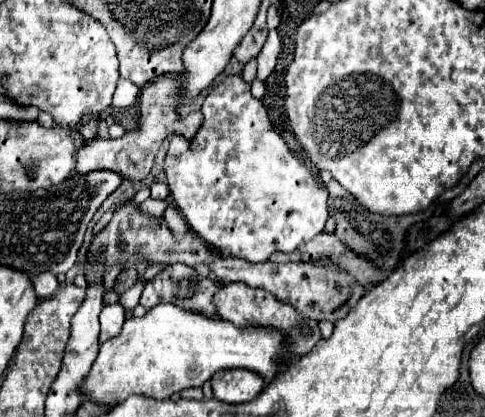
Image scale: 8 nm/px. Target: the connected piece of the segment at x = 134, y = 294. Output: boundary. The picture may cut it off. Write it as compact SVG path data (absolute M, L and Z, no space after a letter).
M139 265L137 267L137 282L136 284L120 295L119 302L127 311L133 310L138 304L145 286L143 275L146 271L145 265Z

